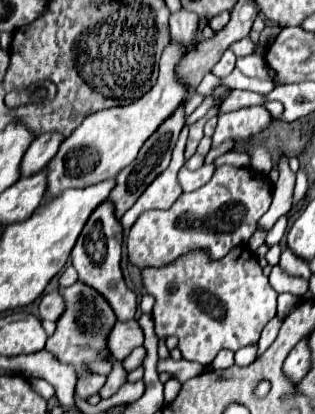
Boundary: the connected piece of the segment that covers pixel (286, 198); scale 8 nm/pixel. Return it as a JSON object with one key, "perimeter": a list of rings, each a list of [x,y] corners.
{"perimeter":[[[286,157],[280,159],[278,171],[280,171],[280,177],[278,177],[278,183],[274,185],[274,201],[272,201],[270,209],[266,211],[266,215],[258,223],[258,229],[262,229],[262,231],[270,231],[274,227],[274,223],[292,209],[294,173],[290,171]]]}

